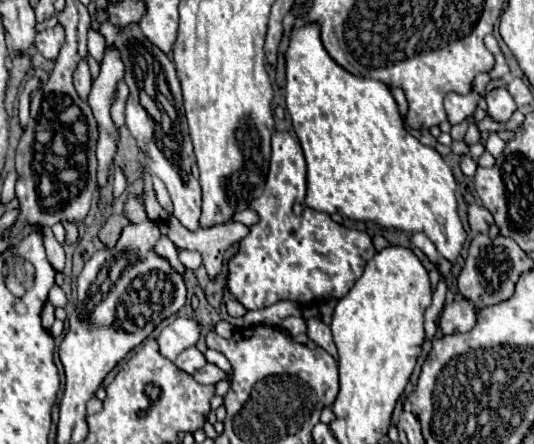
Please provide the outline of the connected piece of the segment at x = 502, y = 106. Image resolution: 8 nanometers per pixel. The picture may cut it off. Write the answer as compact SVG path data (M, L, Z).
M496 88L486 96L486 116L494 122L508 122L510 116L516 110L516 102L512 102L512 96L506 88Z

